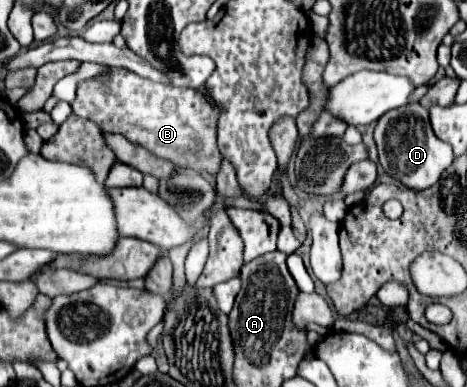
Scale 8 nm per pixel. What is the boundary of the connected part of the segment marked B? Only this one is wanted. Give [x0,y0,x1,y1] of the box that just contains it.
[72,69,222,173]

